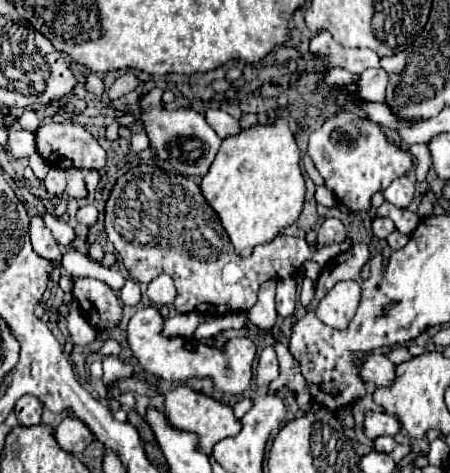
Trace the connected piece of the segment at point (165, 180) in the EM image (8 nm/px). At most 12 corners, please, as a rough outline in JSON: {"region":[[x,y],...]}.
{"region":[[136,166],[104,228],[140,284],[172,276],[178,312],[244,312],[264,280],[324,266],[280,232],[236,254],[200,186]]}

